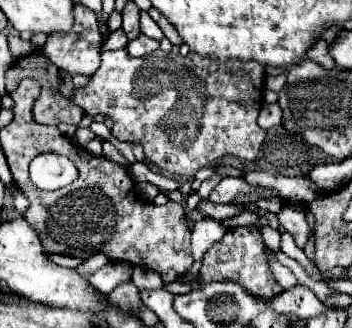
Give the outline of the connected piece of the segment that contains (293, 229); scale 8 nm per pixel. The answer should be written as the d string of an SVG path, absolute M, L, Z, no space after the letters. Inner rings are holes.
M286 203L276 213L276 217L278 217L280 227L294 237L294 241L296 241L296 245L300 249L304 249L304 243L306 243L308 233L310 233L310 227L306 223L306 211L304 211L304 207L298 205L298 203Z

